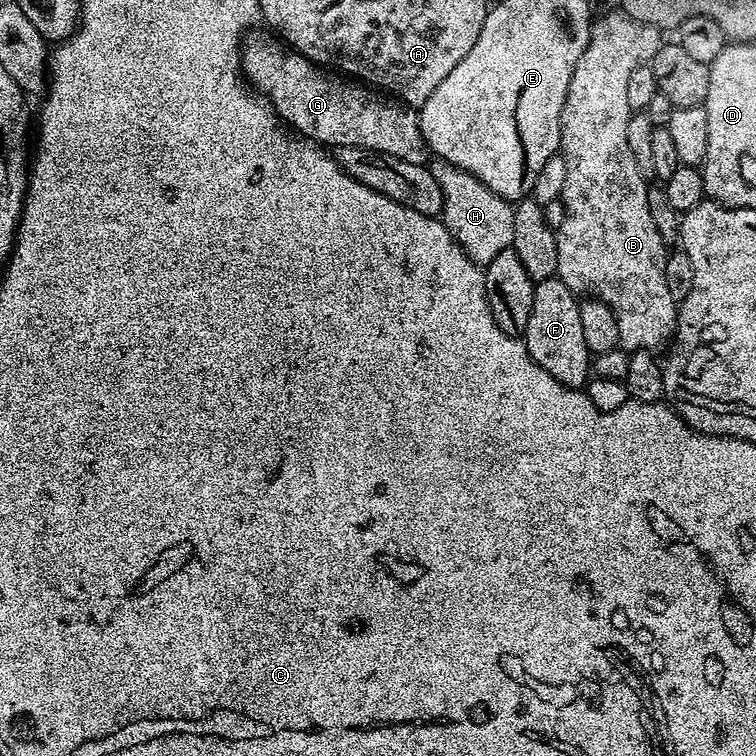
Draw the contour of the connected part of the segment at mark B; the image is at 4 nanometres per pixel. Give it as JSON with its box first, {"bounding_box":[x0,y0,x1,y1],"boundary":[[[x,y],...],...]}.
{"bounding_box":[556,11,678,350],"boundary":[[[615,11],[593,19],[592,37],[586,50],[582,50],[582,58],[578,58],[574,66],[570,90],[566,90],[566,102],[562,106],[559,155],[566,162],[566,186],[562,197],[565,213],[560,227],[556,229],[556,276],[566,282],[572,292],[588,292],[584,294],[610,306],[614,318],[618,320],[618,334],[625,349],[657,350],[673,339],[678,302],[666,286],[669,253],[650,218],[647,202],[649,185],[644,184],[645,173],[626,142],[626,126],[634,113],[627,105],[626,84],[635,68],[659,50],[662,32],[654,24],[643,24],[633,16],[624,15],[623,11]]]}

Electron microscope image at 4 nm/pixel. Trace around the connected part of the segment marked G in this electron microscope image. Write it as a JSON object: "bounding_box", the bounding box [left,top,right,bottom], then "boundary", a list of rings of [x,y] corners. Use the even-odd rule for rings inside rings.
{"bounding_box":[240,31,429,163],"boundary":[[[267,31],[264,32],[258,33],[257,36],[245,35],[240,49],[242,75],[245,81],[271,104],[285,124],[295,129],[299,135],[321,146],[332,144],[333,149],[354,146],[394,154],[394,158],[406,158],[406,162],[429,163],[428,143],[425,142],[420,129],[420,113],[417,109],[409,108],[407,104],[395,98],[385,98],[379,91],[363,83],[353,82],[335,71],[321,68],[313,60],[306,59],[301,52],[289,48],[283,40]]]}

